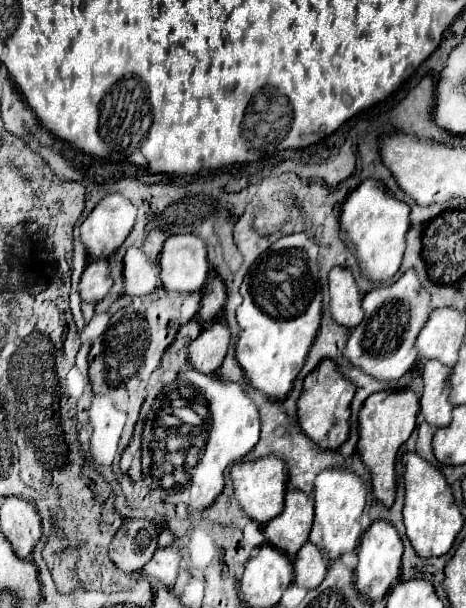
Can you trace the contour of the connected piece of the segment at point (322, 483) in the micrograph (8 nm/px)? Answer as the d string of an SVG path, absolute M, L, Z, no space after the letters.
M326 469L316 477L314 503L316 519L310 533L310 541L320 549L322 557L328 561L336 561L344 553L354 551L362 535L360 515L366 505L366 487L362 479L354 475L350 469Z

